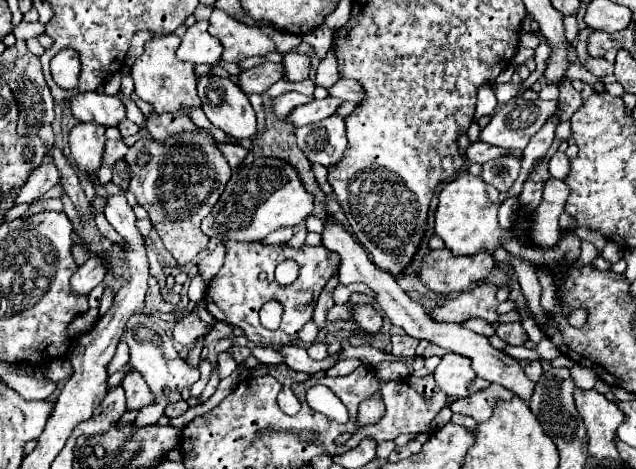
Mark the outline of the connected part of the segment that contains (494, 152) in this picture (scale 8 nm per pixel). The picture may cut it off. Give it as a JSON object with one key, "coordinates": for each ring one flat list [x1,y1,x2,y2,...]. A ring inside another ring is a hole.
{"coordinates":[[476,141,472,143,468,149,466,149,466,159,472,161,472,163,486,163,486,161,496,161,496,159,502,159,504,155,512,155,516,159,522,159,522,151,520,149,500,149,500,147,494,147,494,145,488,145,488,143,482,143,482,141]]}

